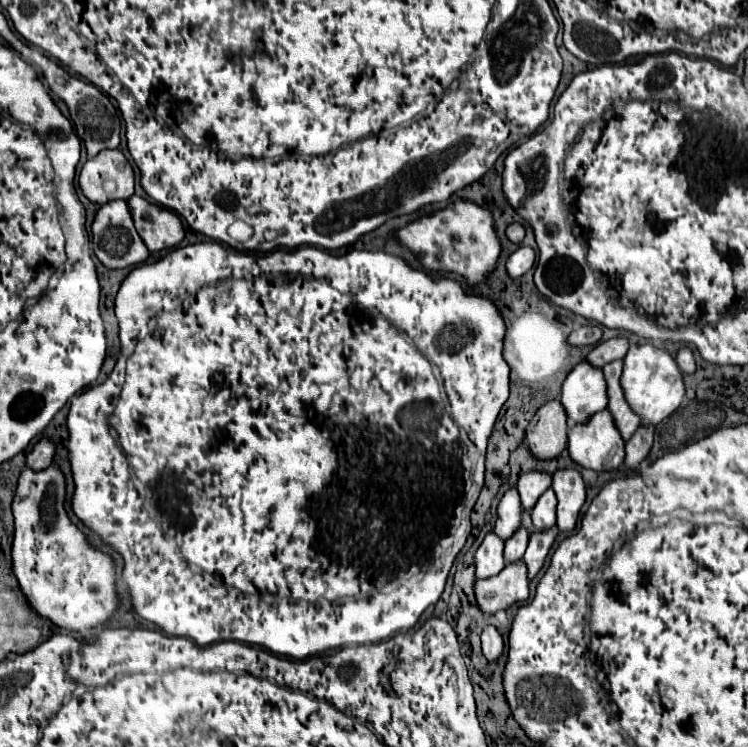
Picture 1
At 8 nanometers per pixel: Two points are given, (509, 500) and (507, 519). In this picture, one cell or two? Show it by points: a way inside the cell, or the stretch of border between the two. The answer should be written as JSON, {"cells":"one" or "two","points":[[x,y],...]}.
{"cells":"one","points":[[511,510]]}

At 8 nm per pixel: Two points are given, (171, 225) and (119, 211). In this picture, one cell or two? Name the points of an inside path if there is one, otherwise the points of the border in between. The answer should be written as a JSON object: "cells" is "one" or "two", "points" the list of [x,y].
{"cells":"two","points":[[127,200],[132,217],[134,218],[136,231],[151,253]]}

